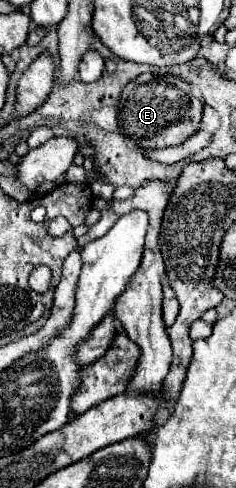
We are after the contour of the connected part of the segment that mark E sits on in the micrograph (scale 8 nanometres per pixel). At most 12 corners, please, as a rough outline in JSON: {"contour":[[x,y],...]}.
{"contour":[[171,74],[121,92],[121,132],[137,148],[193,136],[203,102]]}

